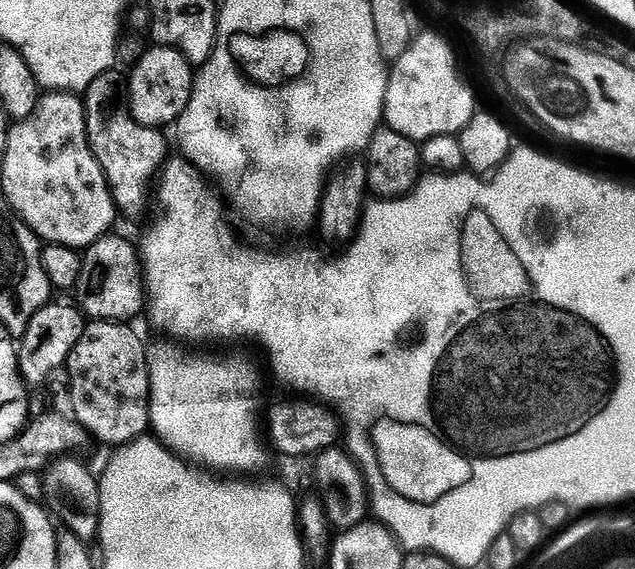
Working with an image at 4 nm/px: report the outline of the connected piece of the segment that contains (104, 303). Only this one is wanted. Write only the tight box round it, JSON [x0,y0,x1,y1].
[80,235,148,322]

